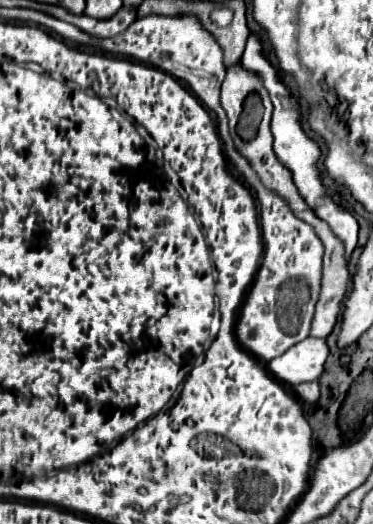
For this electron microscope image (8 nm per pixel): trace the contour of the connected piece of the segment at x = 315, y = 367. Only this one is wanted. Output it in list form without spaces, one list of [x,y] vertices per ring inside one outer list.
[[[307,337],[299,341],[281,357],[269,361],[269,371],[281,379],[283,383],[295,387],[305,381],[315,381],[323,373],[323,363],[329,355],[329,347],[325,339]]]

